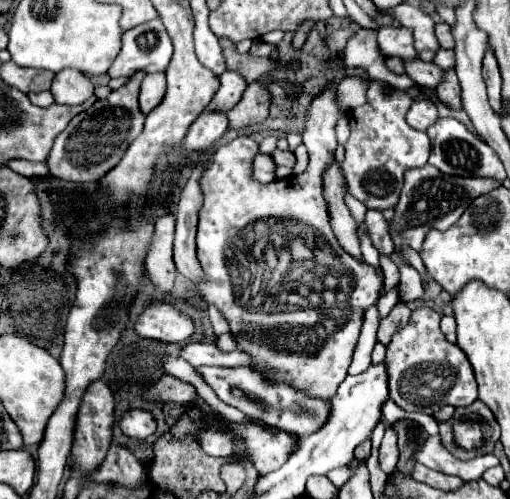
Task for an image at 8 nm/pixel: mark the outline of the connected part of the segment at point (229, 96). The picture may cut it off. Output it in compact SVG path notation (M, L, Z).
M231 70L223 72L219 76L219 80L221 80L221 88L217 90L217 94L213 96L213 100L207 108L209 110L221 110L225 114L241 100L241 96L247 88L247 82L237 72L231 72Z

